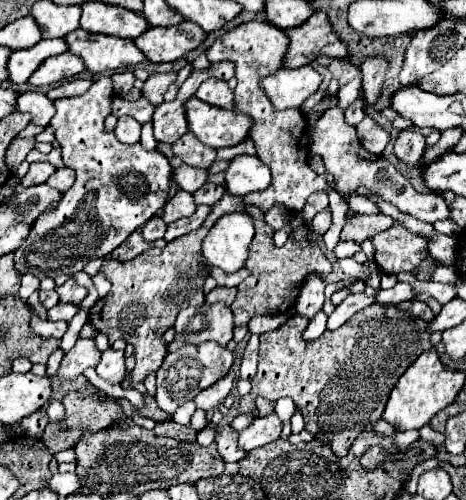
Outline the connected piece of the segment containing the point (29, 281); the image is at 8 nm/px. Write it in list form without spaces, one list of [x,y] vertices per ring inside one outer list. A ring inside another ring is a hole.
[[[24,274],[24,276],[22,276],[22,284],[20,284],[20,294],[18,294],[18,296],[26,302],[26,300],[30,298],[30,294],[38,290],[38,286],[40,286],[40,280],[38,280],[36,276]]]

